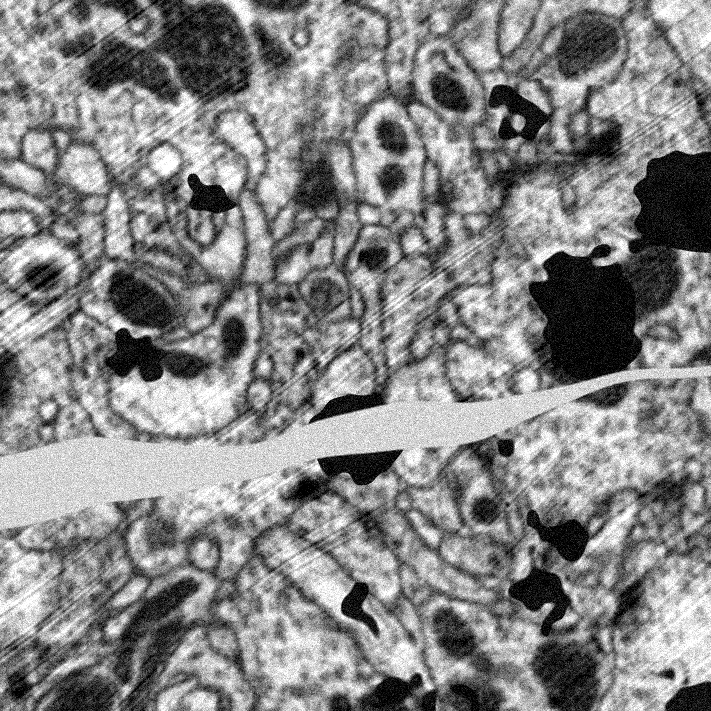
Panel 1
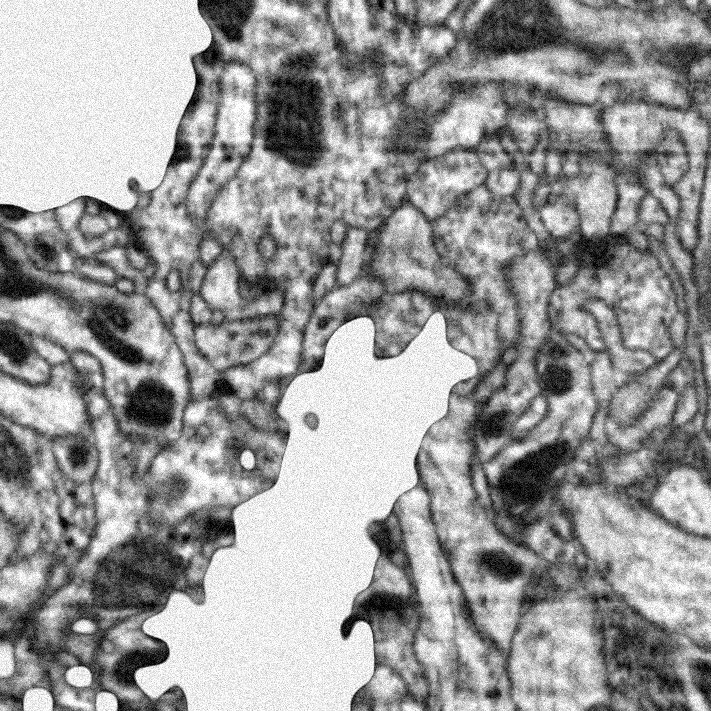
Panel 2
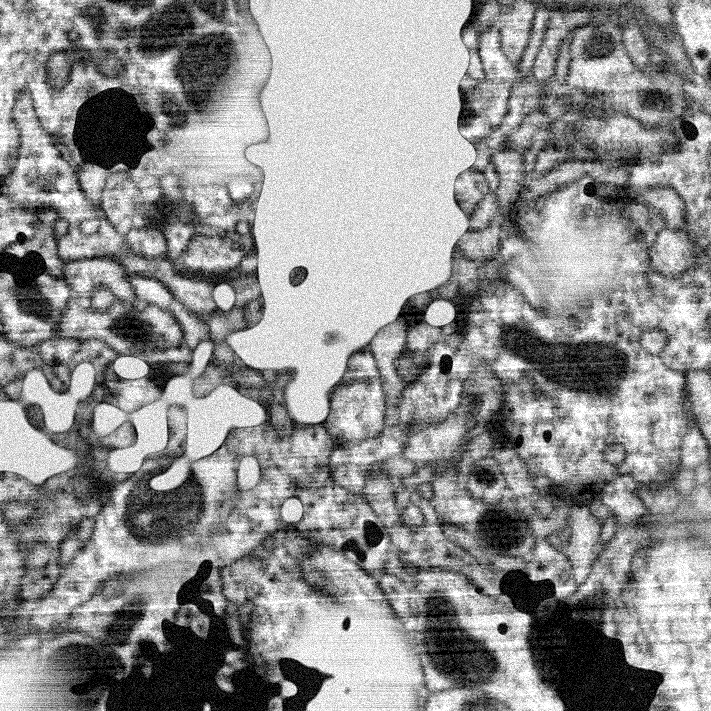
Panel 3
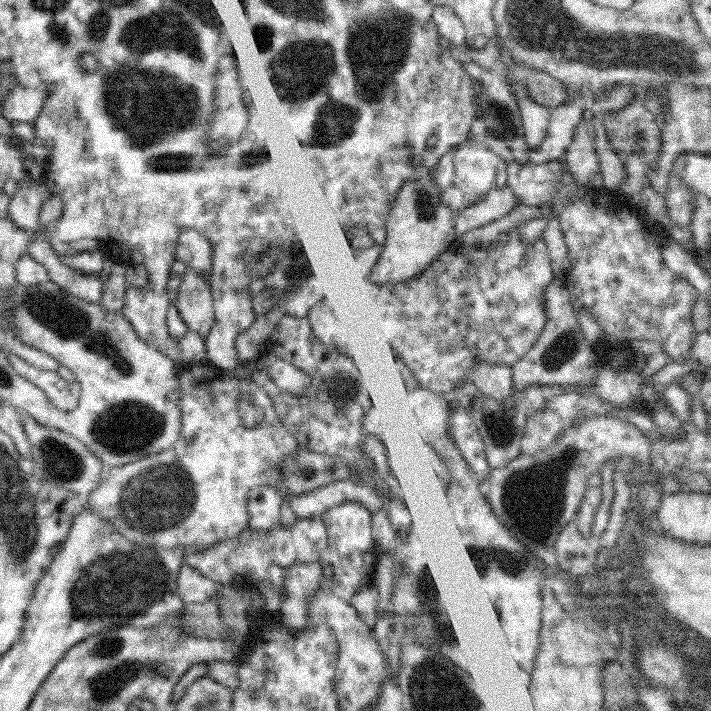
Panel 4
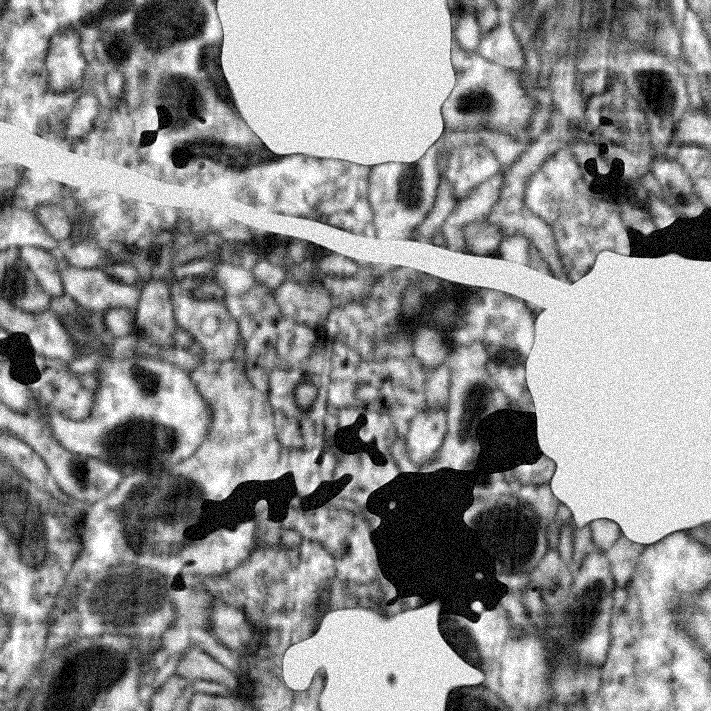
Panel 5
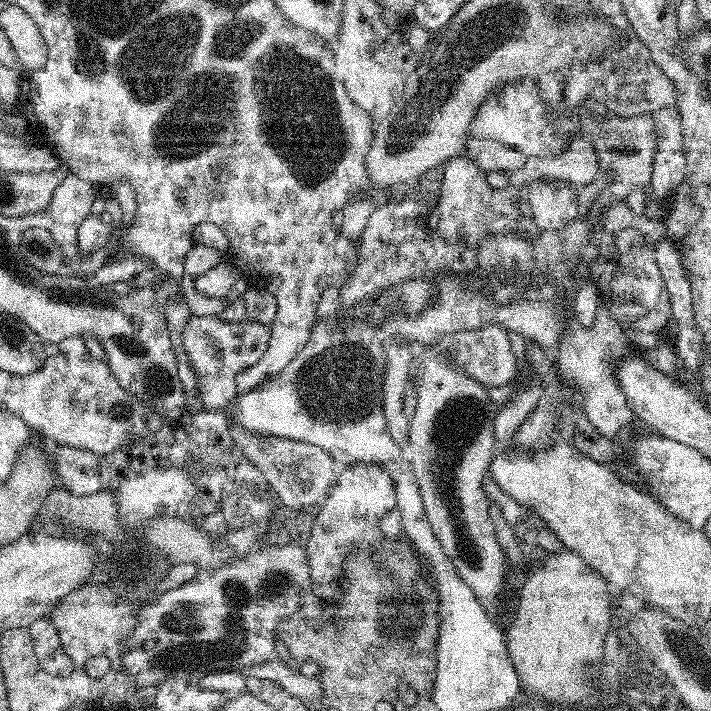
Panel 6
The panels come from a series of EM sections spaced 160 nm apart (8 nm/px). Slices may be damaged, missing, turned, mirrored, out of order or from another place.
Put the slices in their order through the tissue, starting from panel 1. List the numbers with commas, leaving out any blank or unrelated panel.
1, 3, 5, 4, 2, 6

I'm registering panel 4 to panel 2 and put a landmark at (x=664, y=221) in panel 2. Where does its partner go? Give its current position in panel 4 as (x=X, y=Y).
(x=675, y=217)

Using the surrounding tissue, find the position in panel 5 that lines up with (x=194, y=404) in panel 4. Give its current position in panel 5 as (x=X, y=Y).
(x=203, y=413)

